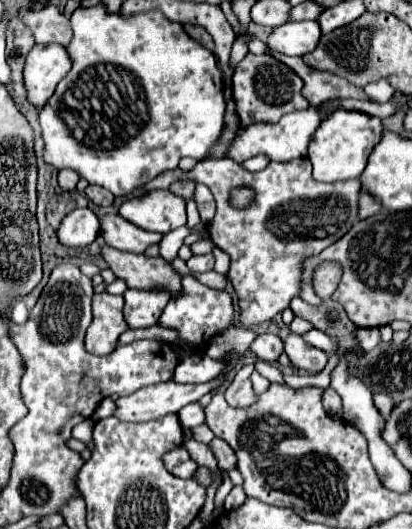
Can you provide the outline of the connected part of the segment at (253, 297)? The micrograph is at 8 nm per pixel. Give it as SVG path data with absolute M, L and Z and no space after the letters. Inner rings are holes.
M204 159L198 161L194 169L182 171L182 169L172 169L164 171L152 181L144 185L144 191L152 189L168 189L176 181L196 181L206 185L214 199L216 199L216 215L208 225L210 239L214 241L216 247L226 251L230 255L230 281L236 289L238 303L240 303L240 325L244 329L252 325L260 325L264 321L270 321L274 315L282 313L292 297L300 295L300 263L304 257L318 255L324 247L336 243L344 233L350 231L356 215L358 215L358 195L360 195L360 181L358 179L348 179L348 181L336 181L336 183L318 183L312 179L312 165L310 161L304 159L292 159L292 161L272 161L264 171L250 173L242 165L234 163L232 159ZM236 185L248 185L256 191L256 201L248 209L232 209L228 205L228 195L230 189Z

